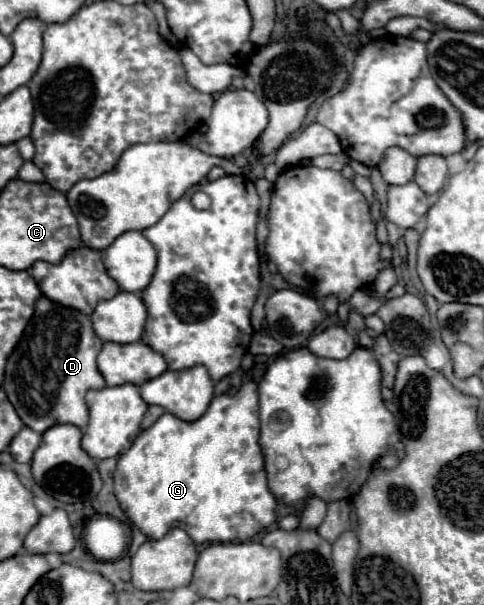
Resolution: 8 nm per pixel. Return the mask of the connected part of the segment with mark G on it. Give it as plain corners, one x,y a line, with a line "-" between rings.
245,378
241,388
237,390
237,394
229,396
229,394
219,394
211,400
207,412
195,420
195,422
185,422
185,420
179,420
177,416
165,412
153,426
149,426
147,430
143,430
131,444
129,450
125,450
121,456
119,456
119,462
117,462
117,470
113,474
113,480
115,480
115,496
123,508
123,512
127,514
127,518
147,536
147,538
163,538
171,528
175,526
181,526
197,544
203,544
203,542
243,542
243,540
249,540
253,538
257,532
269,528
275,520
277,520
277,500
271,496
271,492
267,490
267,478
265,478
265,468
263,468
263,454
259,450
259,406
257,406
257,382
251,380
251,378

